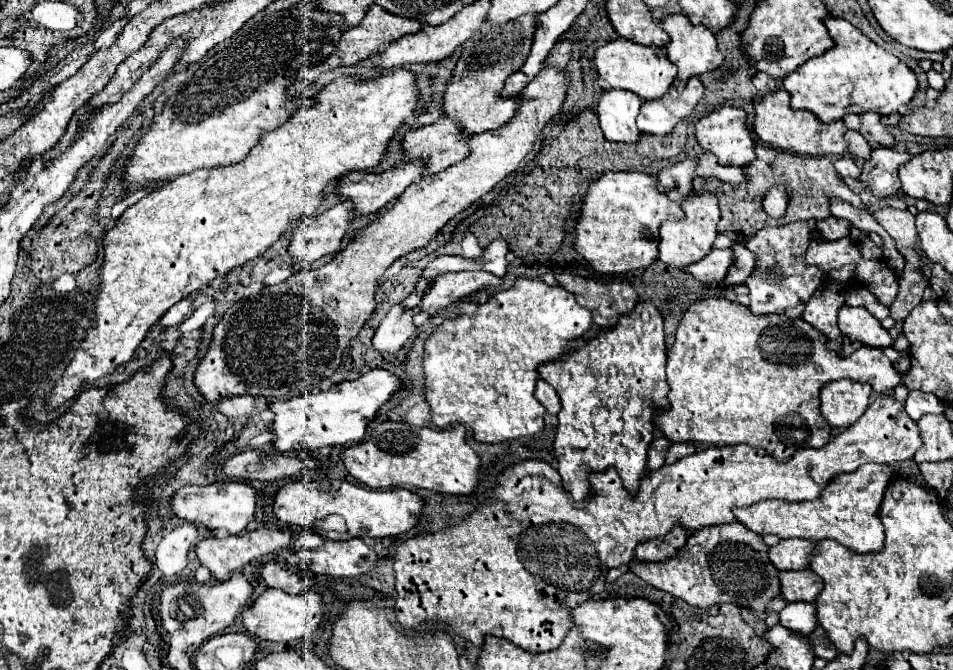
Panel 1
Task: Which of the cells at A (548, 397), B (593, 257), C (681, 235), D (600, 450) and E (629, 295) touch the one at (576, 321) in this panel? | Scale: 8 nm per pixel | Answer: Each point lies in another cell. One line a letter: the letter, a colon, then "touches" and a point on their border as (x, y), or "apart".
A: touches (537, 399)
B: apart
C: apart
D: touches (550, 360)
E: touches (576, 300)

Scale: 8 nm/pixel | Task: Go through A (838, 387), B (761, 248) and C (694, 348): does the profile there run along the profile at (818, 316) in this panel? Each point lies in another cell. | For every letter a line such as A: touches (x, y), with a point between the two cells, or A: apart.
A: apart
B: touches (811, 297)
C: touches (822, 334)

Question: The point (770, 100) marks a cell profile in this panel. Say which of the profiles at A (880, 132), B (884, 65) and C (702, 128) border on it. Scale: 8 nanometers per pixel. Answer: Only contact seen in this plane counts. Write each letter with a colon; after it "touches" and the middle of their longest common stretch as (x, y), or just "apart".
A: touches (857, 132)
B: touches (804, 110)
C: touches (753, 134)

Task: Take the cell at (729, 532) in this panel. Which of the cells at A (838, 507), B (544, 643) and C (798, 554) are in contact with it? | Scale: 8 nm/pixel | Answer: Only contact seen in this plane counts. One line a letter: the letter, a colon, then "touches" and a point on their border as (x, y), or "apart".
A: touches (747, 527)
B: touches (711, 525)
C: touches (771, 561)

